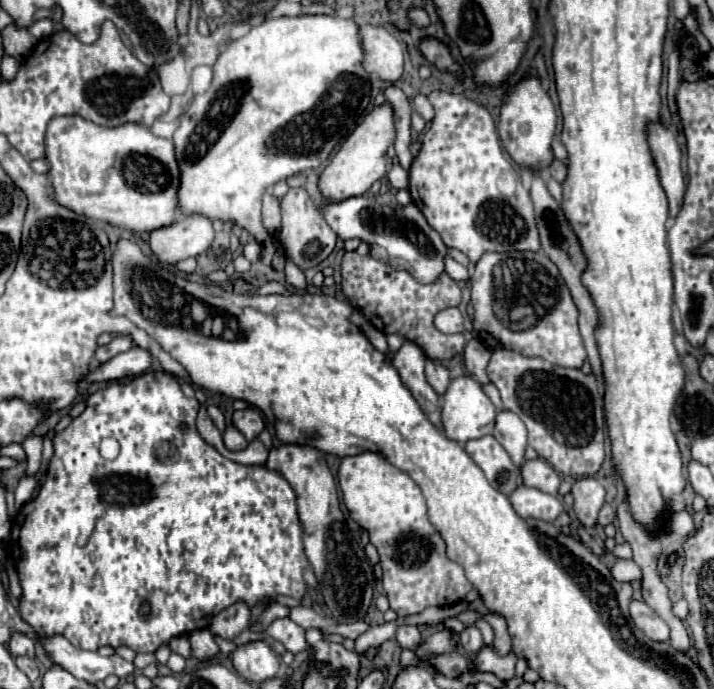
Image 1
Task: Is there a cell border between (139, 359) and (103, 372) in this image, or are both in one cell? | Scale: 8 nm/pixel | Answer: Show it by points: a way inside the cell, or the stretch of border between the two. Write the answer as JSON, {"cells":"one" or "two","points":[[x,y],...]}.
{"cells":"one","points":[[122,362]]}

